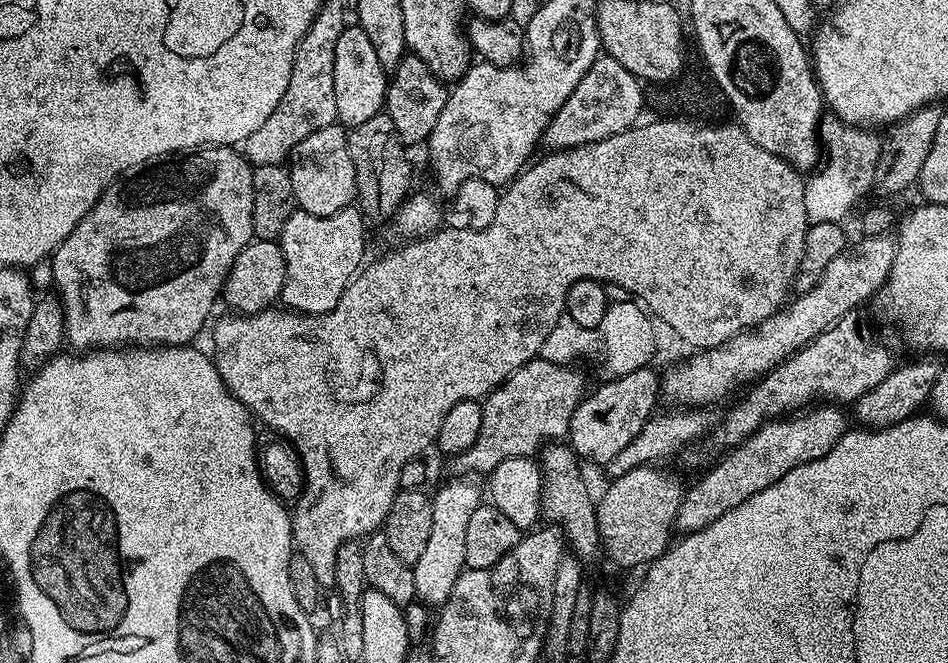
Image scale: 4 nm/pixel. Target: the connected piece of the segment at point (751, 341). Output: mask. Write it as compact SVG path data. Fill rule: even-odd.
M891 235L870 236L861 239L861 241L861 244L856 244L853 248L851 245L842 254L838 254L838 258L834 258L834 262L830 262L830 266L826 266L822 278L818 278L815 286L809 292L799 293L795 297L796 301L793 299L779 312L775 312L773 316L766 318L756 327L749 328L747 332L738 333L737 336L730 338L724 344L719 344L717 348L697 351L692 354L696 356L682 361L681 364L674 365L668 373L663 373L660 381L663 399L665 401L668 399L672 403L669 405L672 406L709 406L708 404L716 404L719 400L726 399L739 384L751 385L760 377L765 376L767 372L777 368L782 361L793 356L799 348L806 346L815 336L825 332L829 326L837 324L844 316L855 313L857 311L855 308L859 304L864 304L867 300L871 301L890 274L890 266L894 262L894 254L896 253L896 242Z

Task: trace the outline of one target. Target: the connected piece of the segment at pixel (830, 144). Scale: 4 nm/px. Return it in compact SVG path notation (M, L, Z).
M835 114L821 115L818 144L822 149L822 163L818 170L807 177L804 186L806 218L809 224L841 223L845 219L843 216L868 191L869 193L873 191L875 168L878 166L882 140L872 132L875 131L859 124L845 124Z

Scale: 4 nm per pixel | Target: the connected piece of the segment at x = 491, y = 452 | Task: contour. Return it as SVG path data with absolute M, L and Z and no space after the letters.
M537 358L506 377L483 397L482 431L478 433L478 442L461 456L451 457L450 464L456 471L453 473L487 474L498 466L498 462L506 462L506 458L531 457L545 442L563 441L568 434L570 418L586 395L584 380L576 370Z

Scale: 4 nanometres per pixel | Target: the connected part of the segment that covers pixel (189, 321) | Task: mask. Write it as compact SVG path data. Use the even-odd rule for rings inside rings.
M209 146L206 148L197 148L195 150L185 150L182 152L175 153L170 156L159 156L157 160L148 160L144 164L140 165L139 168L131 168L129 172L122 172L111 184L104 193L98 198L98 202L94 202L94 206L86 214L86 218L82 218L82 222L78 222L78 226L74 226L74 230L64 239L59 246L56 247L56 251L51 253L50 265L52 264L52 280L56 283L55 291L58 293L59 299L62 301L64 306L64 335L66 337L67 343L73 344L73 349L76 350L92 350L97 346L132 346L137 342L143 342L148 346L188 346L193 343L192 340L200 331L205 328L209 323L208 315L212 312L212 307L215 306L216 300L221 299L224 283L226 278L230 274L230 270L234 266L234 258L238 258L238 254L242 254L242 250L247 244L251 244L254 237L252 234L252 211L254 210L254 186L252 185L252 169L253 165L249 164L247 160L244 159L243 155L235 147L232 146ZM140 168L142 171L148 174L148 208L142 208L142 206L134 206L134 208L126 208L126 198L120 194L120 190L126 194L126 188L122 186L122 178L128 182L128 192L140 192Z

